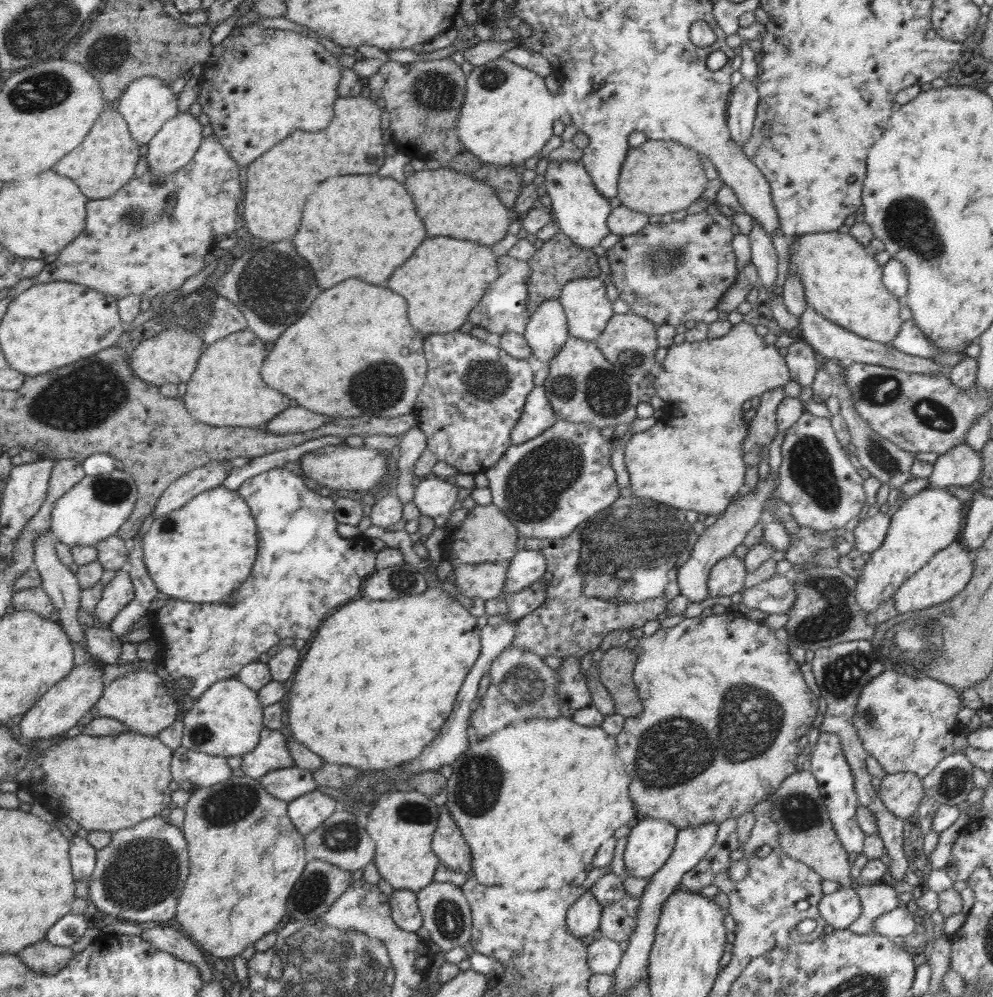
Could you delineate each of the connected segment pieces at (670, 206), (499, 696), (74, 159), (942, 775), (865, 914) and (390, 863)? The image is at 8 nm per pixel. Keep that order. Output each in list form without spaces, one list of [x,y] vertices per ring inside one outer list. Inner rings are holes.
[[[648,139],[642,146],[628,150],[626,166],[621,167],[617,198],[622,201],[622,206],[650,217],[687,210],[702,196],[709,184],[702,166],[704,159],[696,150],[678,142]]]
[[[511,645],[491,663],[488,674],[492,679],[488,692],[476,703],[469,718],[469,725],[478,732],[478,740],[490,737],[492,733],[502,730],[514,721],[530,718],[553,719],[561,715],[558,695],[555,692],[559,678],[542,657]]]
[[[115,106],[105,110],[106,112],[100,114],[96,124],[88,132],[88,138],[84,138],[84,142],[76,150],[66,154],[53,167],[58,174],[62,174],[66,178],[72,178],[90,201],[102,198],[108,199],[116,194],[122,186],[127,185],[133,179],[138,160],[141,158],[141,146],[134,141],[124,117]]]
[[[963,753],[950,754],[928,776],[922,778],[924,794],[932,796],[940,804],[962,804],[974,788],[974,768]]]
[[[859,880],[848,887],[854,887],[861,899],[862,910],[858,918],[847,928],[856,934],[872,934],[874,920],[880,914],[886,914],[899,907],[898,893],[894,887],[886,883],[869,883]]]
[[[393,788],[380,794],[365,816],[366,831],[375,844],[375,865],[381,878],[388,881],[394,890],[418,892],[434,881],[434,872],[441,863],[431,847],[438,814],[440,806],[425,794]]]

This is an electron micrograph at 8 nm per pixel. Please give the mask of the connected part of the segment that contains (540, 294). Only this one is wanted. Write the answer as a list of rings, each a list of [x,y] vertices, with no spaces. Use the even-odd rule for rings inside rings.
[[[557,231],[552,238],[539,243],[539,247],[528,261],[532,270],[528,282],[528,314],[548,298],[559,298],[563,287],[576,278],[596,278],[601,272],[598,267],[598,255],[592,249],[581,248],[562,231]]]

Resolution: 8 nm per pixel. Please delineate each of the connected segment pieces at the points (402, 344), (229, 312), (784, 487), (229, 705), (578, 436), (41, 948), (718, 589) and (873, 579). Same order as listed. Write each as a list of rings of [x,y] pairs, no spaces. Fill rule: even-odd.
[[[348,278],[324,290],[308,312],[280,336],[262,364],[260,375],[270,388],[288,394],[300,406],[324,417],[359,418],[368,414],[375,418],[395,418],[412,414],[428,365],[423,349],[425,336],[412,328],[406,310],[406,300],[400,294]]]
[[[218,296],[213,304],[210,325],[206,327],[202,335],[202,341],[204,341],[202,348],[206,348],[213,342],[246,328],[247,320],[242,311],[231,301]]]
[[[805,412],[785,434],[780,446],[782,462],[778,468],[780,476],[775,495],[790,506],[800,527],[842,532],[846,524],[862,512],[867,501],[862,487],[864,478],[850,463],[848,452],[838,442],[830,417],[819,418]]]
[[[236,678],[217,681],[206,690],[200,699],[189,704],[182,718],[184,723],[181,746],[187,750],[199,751],[212,756],[243,756],[254,750],[260,742],[262,703],[258,694]]]
[[[560,419],[542,434],[519,445],[510,445],[494,466],[485,470],[492,504],[495,504],[516,526],[519,536],[528,538],[566,538],[582,522],[607,509],[620,497],[616,472],[610,465],[614,452],[612,438],[605,438],[596,426],[575,424]]]
[[[46,940],[28,945],[18,953],[24,965],[47,975],[56,976],[74,956],[70,947],[54,946]]]
[[[734,554],[719,560],[710,570],[709,596],[732,596],[744,588],[747,570],[744,561]]]
[[[925,488],[908,497],[891,516],[882,546],[866,555],[860,578],[854,586],[854,597],[866,616],[878,609],[886,599],[893,598],[902,583],[930,562],[934,554],[957,540],[964,527],[964,502],[945,489]]]

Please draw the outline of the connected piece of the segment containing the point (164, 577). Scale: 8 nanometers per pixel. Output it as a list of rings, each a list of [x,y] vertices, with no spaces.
[[[226,487],[204,490],[184,506],[156,517],[143,536],[144,564],[156,588],[169,597],[191,603],[225,601],[250,574],[258,554],[257,519],[238,491]]]

